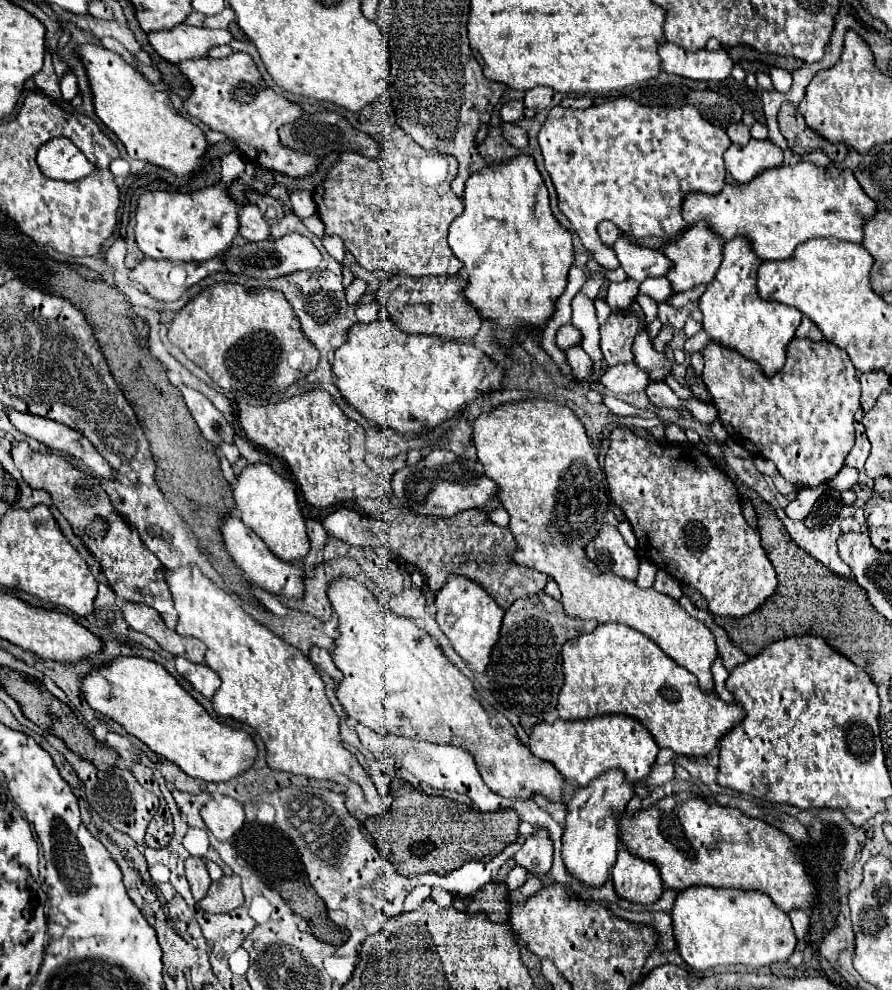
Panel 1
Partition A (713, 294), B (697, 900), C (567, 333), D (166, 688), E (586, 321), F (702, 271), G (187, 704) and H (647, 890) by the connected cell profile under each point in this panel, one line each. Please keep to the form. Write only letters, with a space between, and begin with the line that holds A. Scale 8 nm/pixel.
A
B
C
D G
E
F
H

